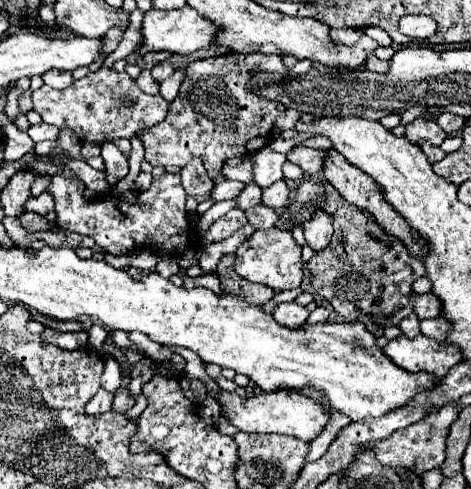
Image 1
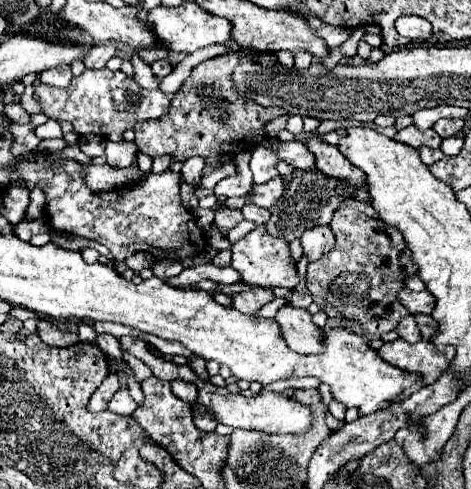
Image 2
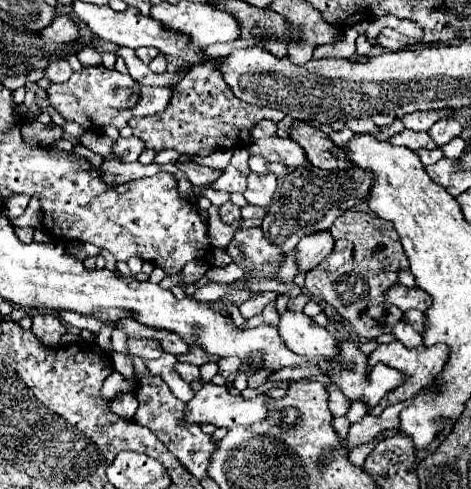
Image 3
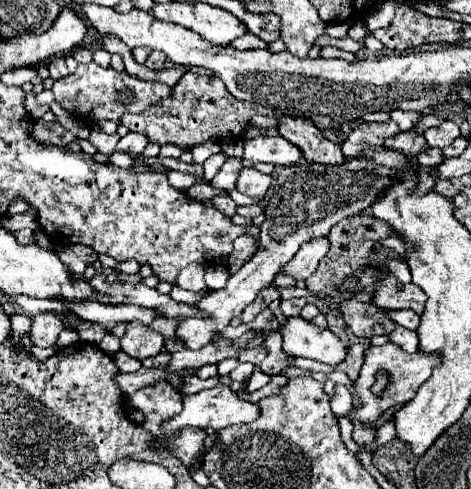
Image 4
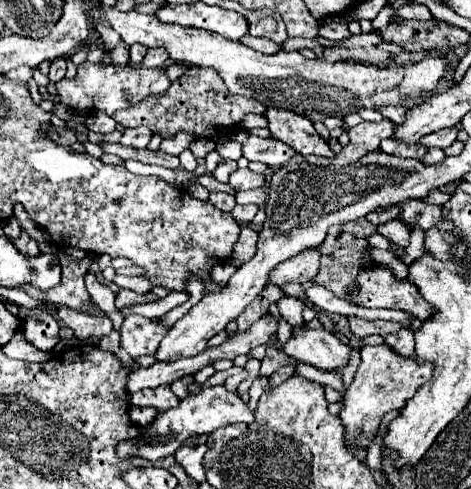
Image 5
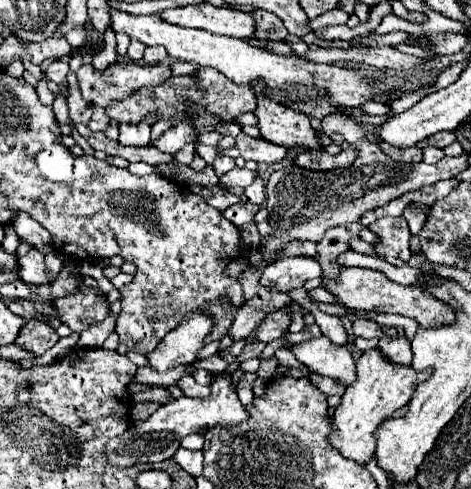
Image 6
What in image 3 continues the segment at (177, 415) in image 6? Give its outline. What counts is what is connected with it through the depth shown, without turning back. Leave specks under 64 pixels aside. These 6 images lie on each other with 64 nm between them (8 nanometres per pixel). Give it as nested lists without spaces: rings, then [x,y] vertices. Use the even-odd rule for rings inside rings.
[[[212,382],[204,384],[190,402],[186,402],[186,412],[184,412],[184,422],[190,424],[212,424],[216,428],[232,428],[232,426],[250,426],[256,424],[260,420],[264,420],[264,416],[268,416],[268,408],[266,408],[266,396],[256,396],[252,400],[246,400],[242,396],[234,396],[228,386],[216,386]]]

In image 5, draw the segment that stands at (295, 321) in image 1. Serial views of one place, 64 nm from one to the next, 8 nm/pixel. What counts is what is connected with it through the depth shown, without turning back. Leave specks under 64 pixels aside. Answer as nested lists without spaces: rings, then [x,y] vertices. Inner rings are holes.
[[[294,328],[294,336],[282,350],[294,360],[306,362],[322,372],[344,368],[350,360],[350,348],[326,330]]]

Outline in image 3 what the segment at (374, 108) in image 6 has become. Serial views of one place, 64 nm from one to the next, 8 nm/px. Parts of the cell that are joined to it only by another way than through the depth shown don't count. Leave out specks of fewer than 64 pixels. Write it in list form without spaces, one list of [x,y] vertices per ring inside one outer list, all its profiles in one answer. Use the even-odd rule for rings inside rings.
[[[430,110],[430,112],[412,112],[400,116],[404,128],[410,130],[428,130],[438,118],[448,118],[450,114],[446,110]]]

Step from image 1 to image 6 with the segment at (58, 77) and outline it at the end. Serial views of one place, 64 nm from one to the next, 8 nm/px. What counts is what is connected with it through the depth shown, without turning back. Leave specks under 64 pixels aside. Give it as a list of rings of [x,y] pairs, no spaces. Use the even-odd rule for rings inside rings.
[[[56,60],[46,70],[46,78],[50,82],[54,82],[56,86],[66,86],[68,84],[66,76],[68,76],[68,62],[66,60]]]

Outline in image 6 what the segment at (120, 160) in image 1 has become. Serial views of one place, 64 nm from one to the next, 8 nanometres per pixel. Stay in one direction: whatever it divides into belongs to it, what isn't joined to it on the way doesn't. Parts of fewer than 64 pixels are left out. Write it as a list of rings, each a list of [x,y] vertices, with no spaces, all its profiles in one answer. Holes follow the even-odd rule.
[[[146,114],[138,124],[120,124],[118,142],[124,146],[148,146],[150,144],[150,130],[156,122],[154,114]]]

